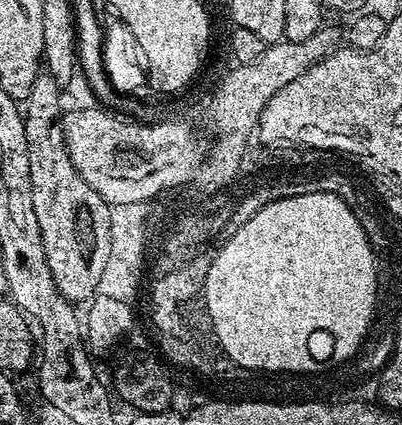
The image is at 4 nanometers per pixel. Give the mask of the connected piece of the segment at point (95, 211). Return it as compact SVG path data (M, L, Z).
M43 72L35 80L35 85L31 87L29 97L23 106L23 117L25 120L25 135L27 136L27 164L31 164L31 204L35 204L35 216L39 219L39 232L43 236L43 252L47 256L47 268L51 268L51 276L55 280L55 284L59 288L61 295L64 298L68 298L70 302L77 304L80 303L80 298L89 300L97 294L97 285L100 284L102 279L103 268L106 267L107 263L107 256L111 253L111 210L110 206L103 200L103 196L99 196L99 192L92 190L83 180L83 176L79 176L75 164L71 164L69 153L65 147L65 137L61 131L61 119L63 117L61 94L63 94L63 87L49 73Z

